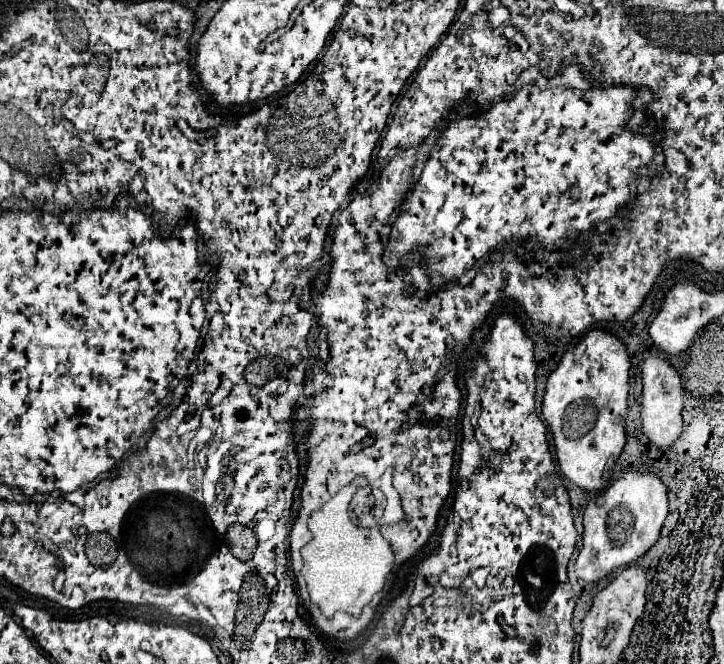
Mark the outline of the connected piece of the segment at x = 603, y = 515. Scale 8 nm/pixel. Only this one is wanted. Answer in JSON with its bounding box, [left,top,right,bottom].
[575,468,667,584]

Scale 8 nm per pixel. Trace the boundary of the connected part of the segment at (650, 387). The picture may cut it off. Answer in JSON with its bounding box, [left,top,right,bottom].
[641,356,683,448]

